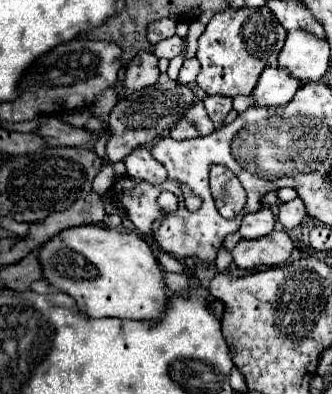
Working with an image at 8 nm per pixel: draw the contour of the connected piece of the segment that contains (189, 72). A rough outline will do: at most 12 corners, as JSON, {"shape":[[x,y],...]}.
{"shape":[[196,59],[184,61],[178,81],[194,83],[200,71]]}

